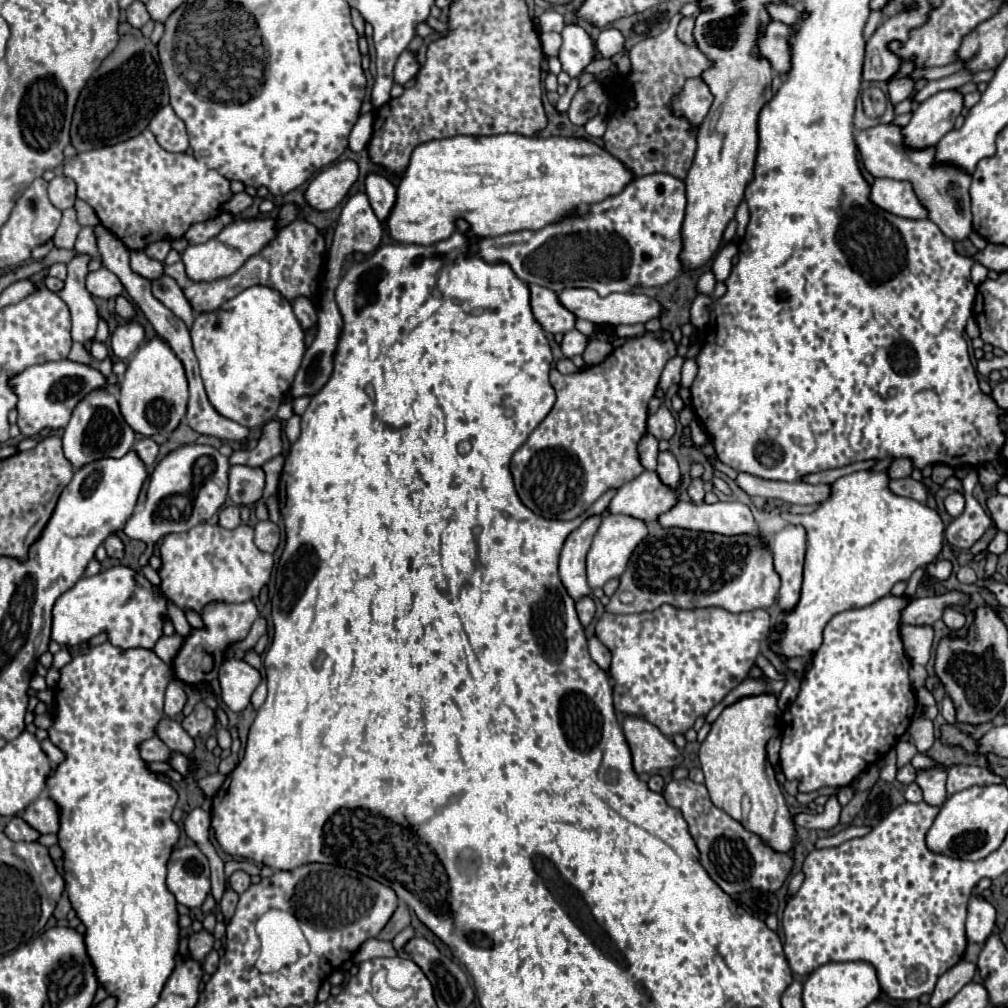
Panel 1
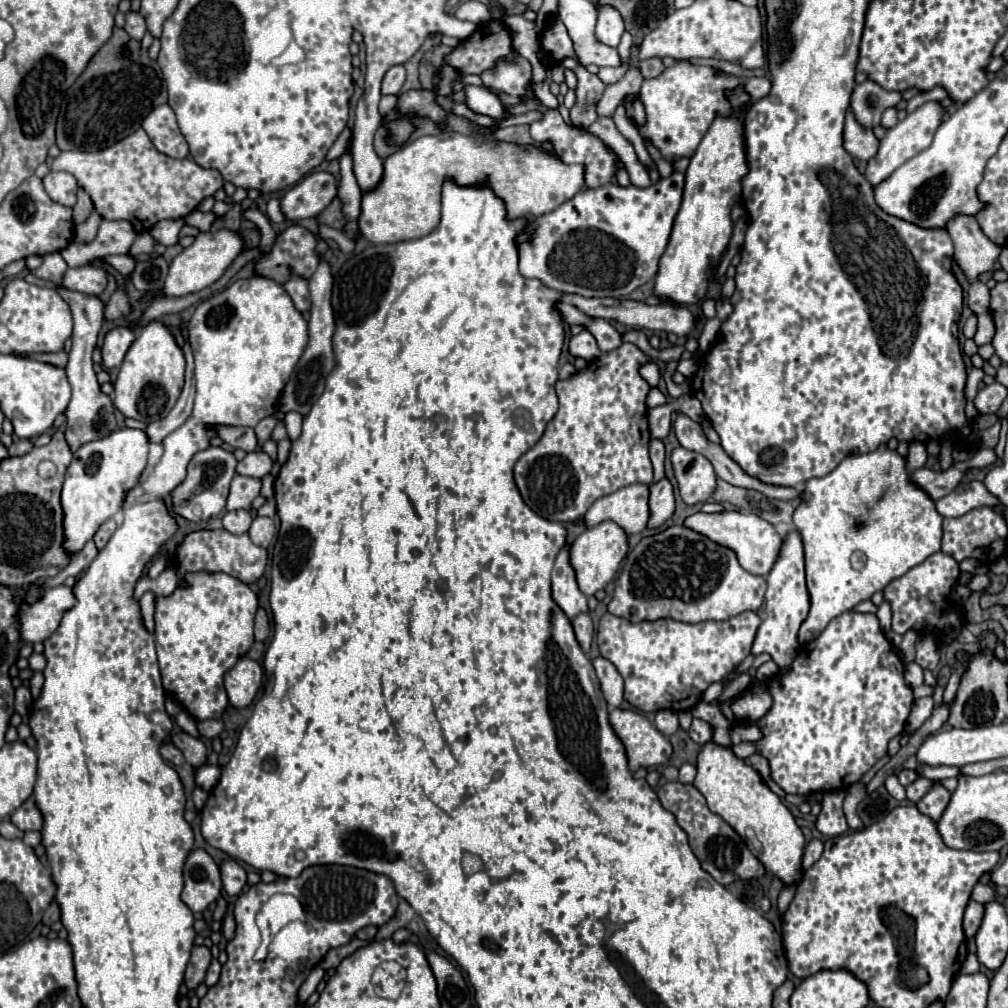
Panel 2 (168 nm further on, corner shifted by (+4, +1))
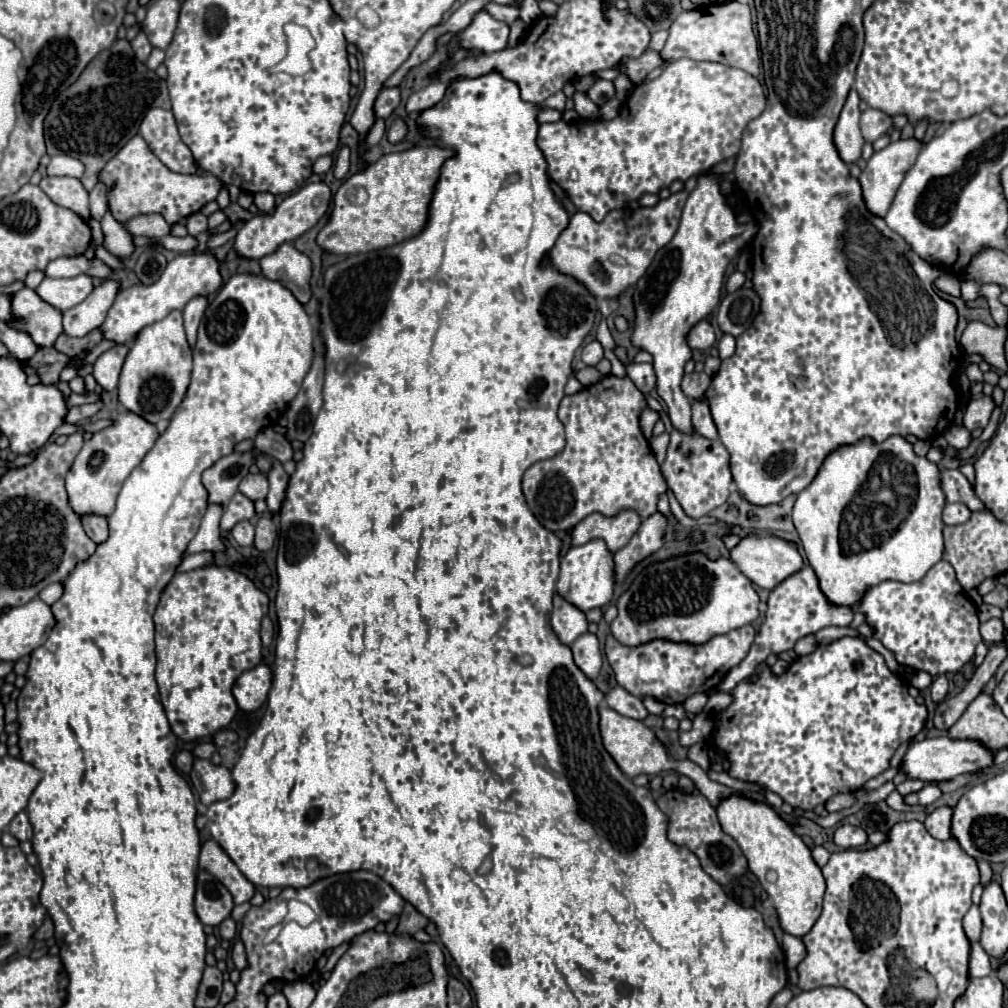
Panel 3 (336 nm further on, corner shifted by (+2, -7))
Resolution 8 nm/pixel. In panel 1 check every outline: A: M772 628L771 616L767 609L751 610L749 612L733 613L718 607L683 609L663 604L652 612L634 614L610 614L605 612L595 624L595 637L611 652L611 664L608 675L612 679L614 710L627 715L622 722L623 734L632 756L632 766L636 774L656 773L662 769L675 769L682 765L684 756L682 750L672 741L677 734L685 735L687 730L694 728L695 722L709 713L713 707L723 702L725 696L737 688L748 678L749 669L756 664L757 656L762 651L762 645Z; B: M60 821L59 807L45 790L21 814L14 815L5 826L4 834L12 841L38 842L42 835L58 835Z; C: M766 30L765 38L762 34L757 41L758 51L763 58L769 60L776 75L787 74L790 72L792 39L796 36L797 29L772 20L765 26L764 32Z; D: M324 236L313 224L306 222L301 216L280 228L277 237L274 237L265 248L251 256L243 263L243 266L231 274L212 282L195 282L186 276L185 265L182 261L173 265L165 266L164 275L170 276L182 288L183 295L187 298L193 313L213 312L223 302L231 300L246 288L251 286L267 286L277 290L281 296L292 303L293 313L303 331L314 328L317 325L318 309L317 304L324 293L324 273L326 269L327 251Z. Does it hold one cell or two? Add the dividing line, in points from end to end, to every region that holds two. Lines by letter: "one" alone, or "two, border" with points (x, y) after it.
A: two, border (627, 716), (644, 717), (671, 739)
B: two, border (21, 814), (22, 819), (41, 835)
C: one
D: two, border (291, 302), (296, 297), (303, 296), (308, 297), (316, 304)

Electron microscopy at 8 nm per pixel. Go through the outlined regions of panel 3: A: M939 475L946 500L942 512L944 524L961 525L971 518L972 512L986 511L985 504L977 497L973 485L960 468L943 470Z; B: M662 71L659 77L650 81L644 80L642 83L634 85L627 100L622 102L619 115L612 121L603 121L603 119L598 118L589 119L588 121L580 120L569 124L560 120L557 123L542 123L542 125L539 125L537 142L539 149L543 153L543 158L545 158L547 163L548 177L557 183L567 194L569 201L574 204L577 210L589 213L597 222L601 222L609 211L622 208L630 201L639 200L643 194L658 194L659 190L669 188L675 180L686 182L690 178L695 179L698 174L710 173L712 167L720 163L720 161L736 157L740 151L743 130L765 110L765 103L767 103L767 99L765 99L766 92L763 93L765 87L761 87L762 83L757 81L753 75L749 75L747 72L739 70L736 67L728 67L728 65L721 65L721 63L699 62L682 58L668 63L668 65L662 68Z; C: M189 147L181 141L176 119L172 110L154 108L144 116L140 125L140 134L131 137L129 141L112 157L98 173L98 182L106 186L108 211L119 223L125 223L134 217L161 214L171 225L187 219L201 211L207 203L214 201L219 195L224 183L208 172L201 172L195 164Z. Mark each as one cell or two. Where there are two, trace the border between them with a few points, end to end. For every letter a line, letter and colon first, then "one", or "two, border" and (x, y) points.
A: two, border (946, 503), (962, 502), (971, 512)
B: one
C: two, border (140, 134), (148, 148), (174, 172), (194, 173), (198, 171)

